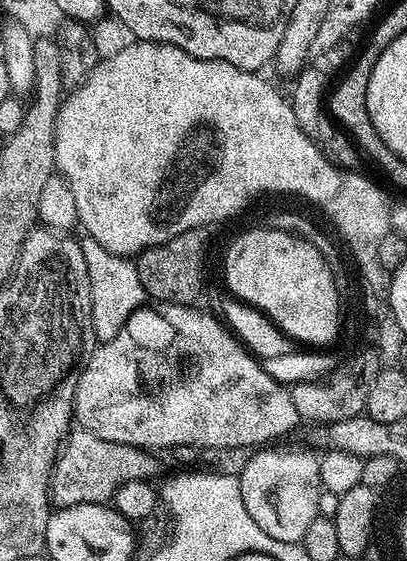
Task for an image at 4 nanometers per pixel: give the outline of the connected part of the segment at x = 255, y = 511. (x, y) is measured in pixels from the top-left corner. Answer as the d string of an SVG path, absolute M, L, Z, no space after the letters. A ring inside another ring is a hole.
M261 447L248 454L250 457L239 472L243 504L247 507L247 515L251 515L271 539L295 545L307 535L307 527L319 516L319 495L323 490L319 479L321 458L309 447L273 448L277 447Z

